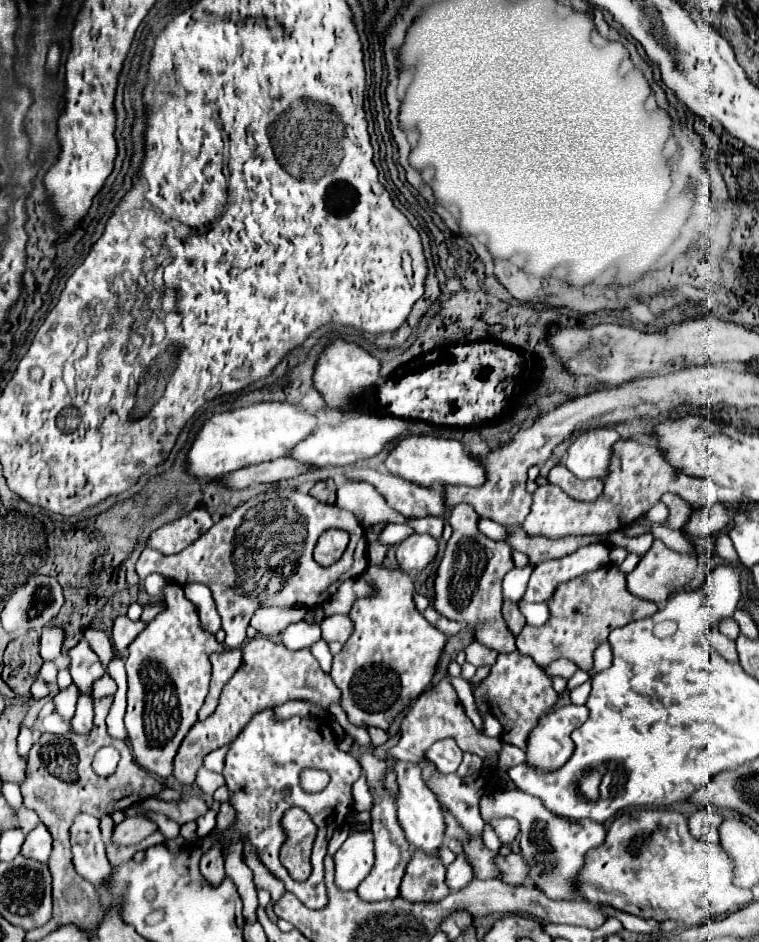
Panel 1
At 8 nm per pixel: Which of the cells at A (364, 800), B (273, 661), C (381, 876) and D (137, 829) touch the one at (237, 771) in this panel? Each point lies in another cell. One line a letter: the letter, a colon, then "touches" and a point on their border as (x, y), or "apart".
A: touches (351, 791)
B: touches (249, 721)
C: touches (360, 766)
D: apart

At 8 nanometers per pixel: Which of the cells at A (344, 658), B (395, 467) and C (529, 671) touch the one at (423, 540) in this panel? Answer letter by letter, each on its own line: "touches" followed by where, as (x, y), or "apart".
A: touches (404, 573)
B: apart
C: apart

